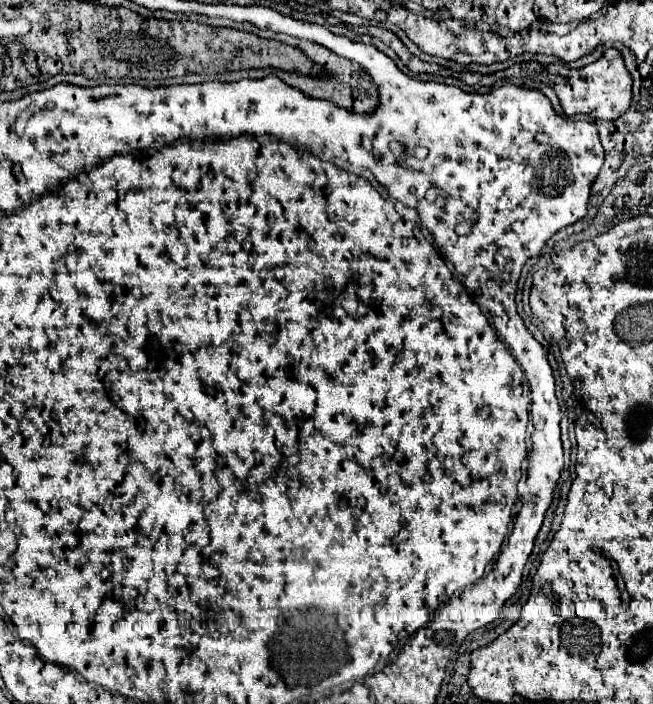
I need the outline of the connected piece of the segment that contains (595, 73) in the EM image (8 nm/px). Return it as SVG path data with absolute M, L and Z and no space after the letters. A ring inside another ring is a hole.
M607 49L595 63L581 67L577 71L577 75L571 79L571 87L567 87L567 85L561 87L561 85L553 83L545 73L531 71L531 67L527 63L517 63L517 65L509 67L505 71L505 77L507 79L533 79L533 81L541 81L541 83L549 85L559 97L565 115L569 115L569 117L573 117L577 113L587 113L593 119L611 121L611 119L619 117L621 113L625 113L629 109L629 101L631 101L631 75L625 69L621 53L617 49Z

